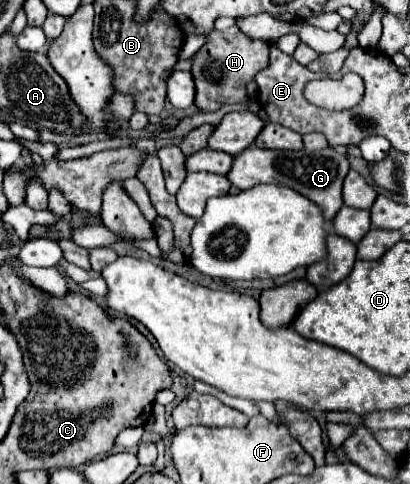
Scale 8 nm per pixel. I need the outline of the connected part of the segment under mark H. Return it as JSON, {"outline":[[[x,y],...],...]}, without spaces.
{"outline":[[[235,25],[225,31],[211,29],[209,33],[203,33],[203,37],[207,43],[191,57],[191,75],[197,87],[195,105],[201,111],[217,111],[225,103],[245,101],[247,83],[251,83],[257,71],[269,63],[269,43],[245,37],[245,33],[241,33]]]}

